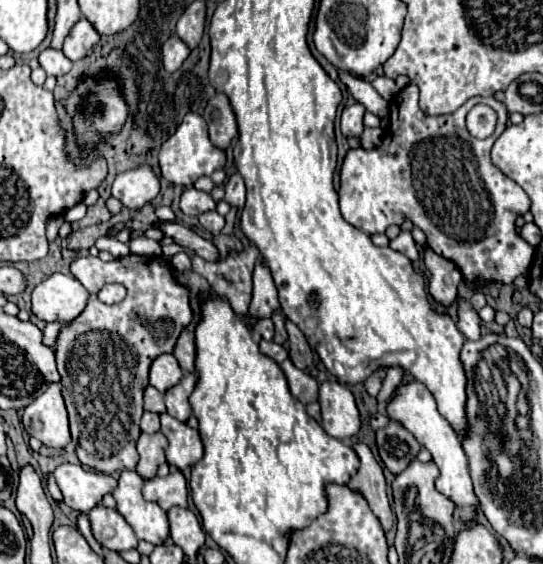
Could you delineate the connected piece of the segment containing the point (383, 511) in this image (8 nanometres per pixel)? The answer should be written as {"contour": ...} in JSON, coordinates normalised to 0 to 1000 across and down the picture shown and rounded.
{"contour":[[[657,785],[657,789],[650,789],[650,796],[657,800],[657,807],[665,814],[665,828],[661,828],[657,842],[643,853],[643,867],[661,871],[672,881],[683,906],[702,924],[705,938],[716,941],[724,934],[724,910],[720,910],[716,888],[713,888],[713,856],[709,856],[705,832],[687,814],[687,803],[680,800],[676,789]]]}

